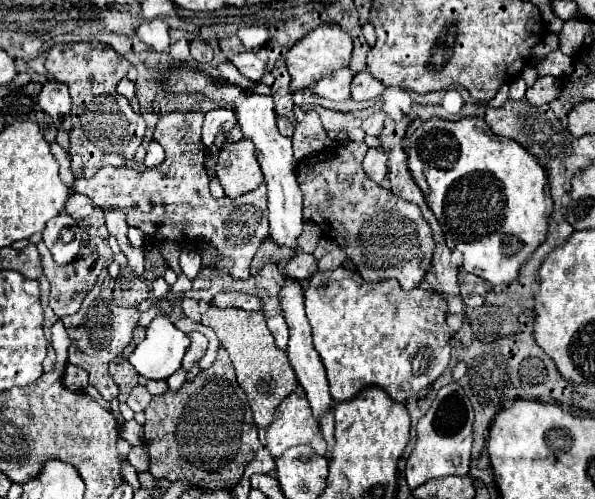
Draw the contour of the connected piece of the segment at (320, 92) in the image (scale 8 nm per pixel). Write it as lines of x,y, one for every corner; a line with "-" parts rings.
340,68
334,74
330,74
328,78
320,78
320,82
316,82
312,86
312,92
316,96
328,98
328,100
346,100
346,98
350,98
352,76
354,74
348,68

